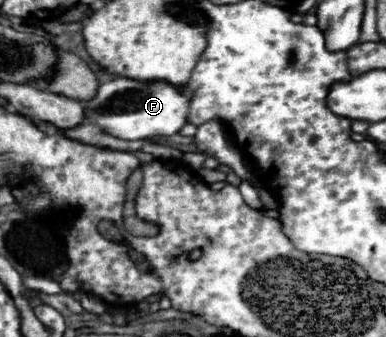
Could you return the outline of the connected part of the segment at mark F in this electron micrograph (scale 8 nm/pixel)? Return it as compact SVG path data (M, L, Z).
M115 77L97 87L93 99L83 103L85 121L97 125L103 133L117 139L151 139L175 135L187 123L191 93L185 87L173 87L163 81L141 83L127 77Z

